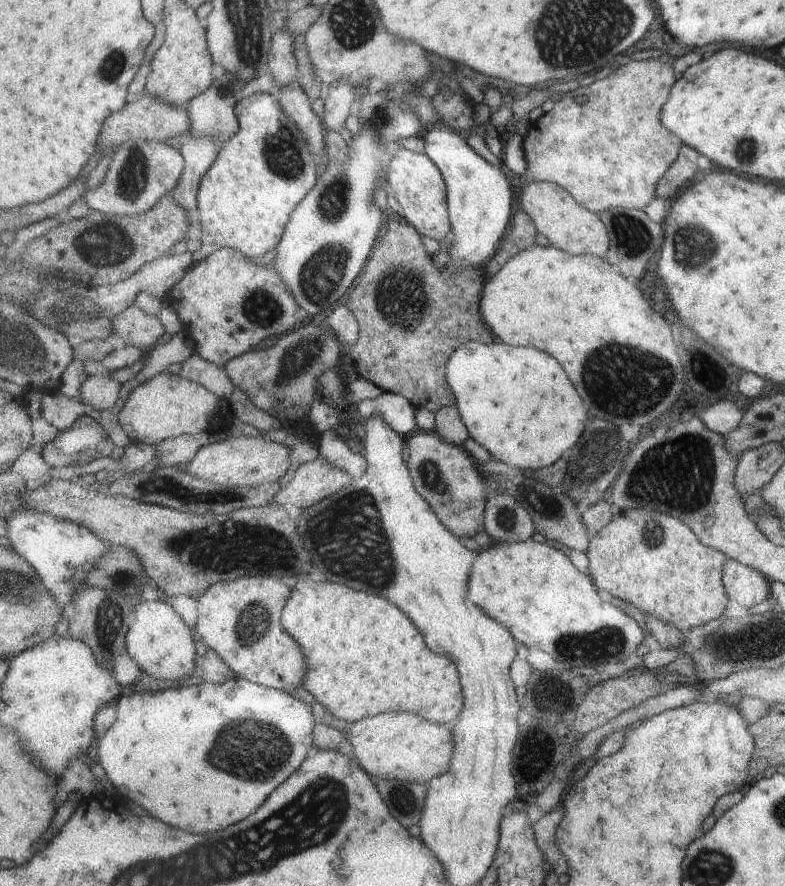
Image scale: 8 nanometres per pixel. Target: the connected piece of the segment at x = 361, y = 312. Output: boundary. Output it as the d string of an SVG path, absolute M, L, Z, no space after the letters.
M394 214L386 215L379 244L375 244L367 268L359 274L345 301L357 316L360 327L359 342L348 349L348 359L357 369L358 376L373 382L383 391L405 396L416 409L437 413L441 408L456 404L455 394L447 382L450 358L467 342L491 344L493 332L481 318L483 276L475 266L437 266L431 254L421 244L421 236L406 220Z

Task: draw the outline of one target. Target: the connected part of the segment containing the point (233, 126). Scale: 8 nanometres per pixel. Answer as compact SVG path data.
M225 71L220 78L214 81L214 84L211 84L207 92L197 96L188 104L187 110L191 118L189 133L193 136L211 136L216 139L217 144L221 145L239 132L240 123L235 108L239 101L239 94L245 90L245 84L247 80L241 80L239 76Z

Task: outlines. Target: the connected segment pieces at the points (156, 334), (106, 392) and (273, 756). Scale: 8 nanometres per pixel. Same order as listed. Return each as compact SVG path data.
M137 306L121 312L113 320L113 330L126 344L135 344L147 351L153 350L167 332L155 314L147 314Z
M99 372L81 386L81 401L97 411L111 410L117 406L122 391L123 384L111 375Z
M239 676L225 682L225 684L202 682L188 687L171 685L167 690L157 692L139 691L131 694L131 696L123 696L118 701L117 722L105 734L105 738L99 740L101 766L105 768L107 776L111 778L111 782L117 786L117 790L123 796L135 800L139 806L143 806L147 812L161 818L169 826L183 828L185 832L193 832L193 834L221 832L225 828L245 820L253 812L257 812L265 804L265 800L279 788L279 784L283 784L293 772L297 772L301 768L301 764L307 760L307 754L309 754L309 750L311 750L315 742L314 730L316 723L315 718L313 718L314 712L311 712L309 704L299 702L299 700L295 700L293 696L289 696L289 694L285 694L281 690L271 690L271 688L265 688L265 686L257 685Z

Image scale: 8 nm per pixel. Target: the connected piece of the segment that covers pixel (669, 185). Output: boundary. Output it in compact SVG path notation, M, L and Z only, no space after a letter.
M683 146L683 152L679 156L679 160L675 162L675 166L671 166L671 172L667 172L667 176L663 178L663 184L659 184L659 196L663 198L675 198L673 196L673 188L683 188L687 182L691 184L691 180L695 178L697 172L697 152L689 146Z

